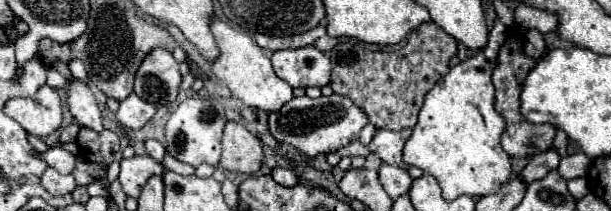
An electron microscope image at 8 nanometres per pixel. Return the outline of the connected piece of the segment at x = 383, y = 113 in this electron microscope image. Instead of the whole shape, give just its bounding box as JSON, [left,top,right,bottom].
[330,22,456,130]

